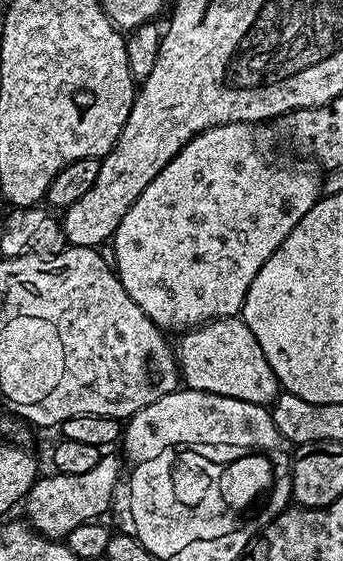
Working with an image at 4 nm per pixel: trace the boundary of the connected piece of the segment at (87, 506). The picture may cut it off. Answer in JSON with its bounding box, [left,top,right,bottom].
[23,456,123,539]

